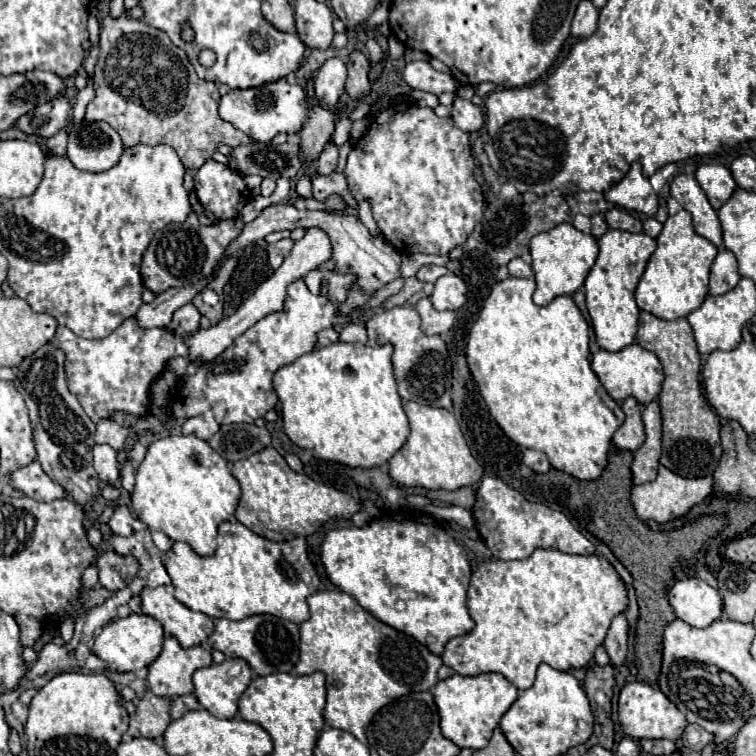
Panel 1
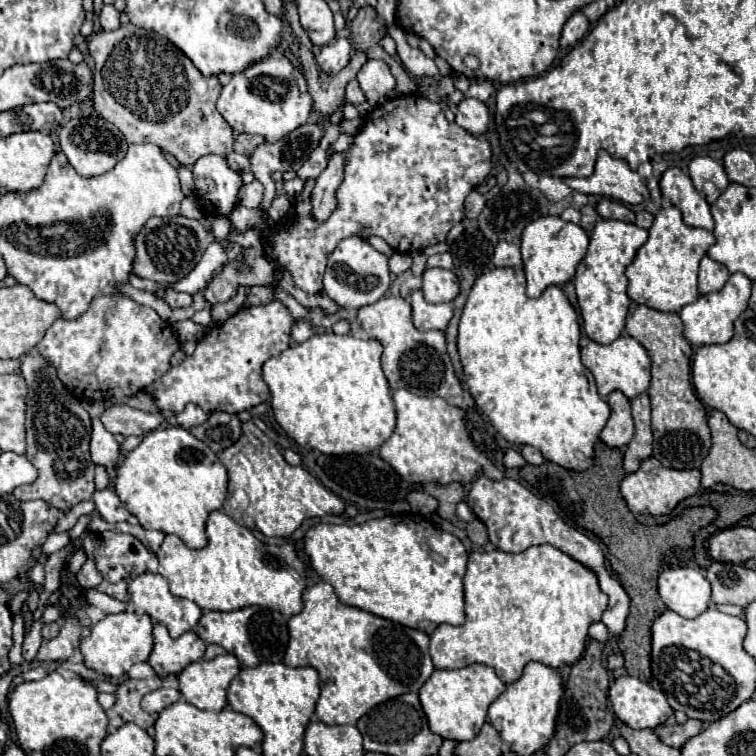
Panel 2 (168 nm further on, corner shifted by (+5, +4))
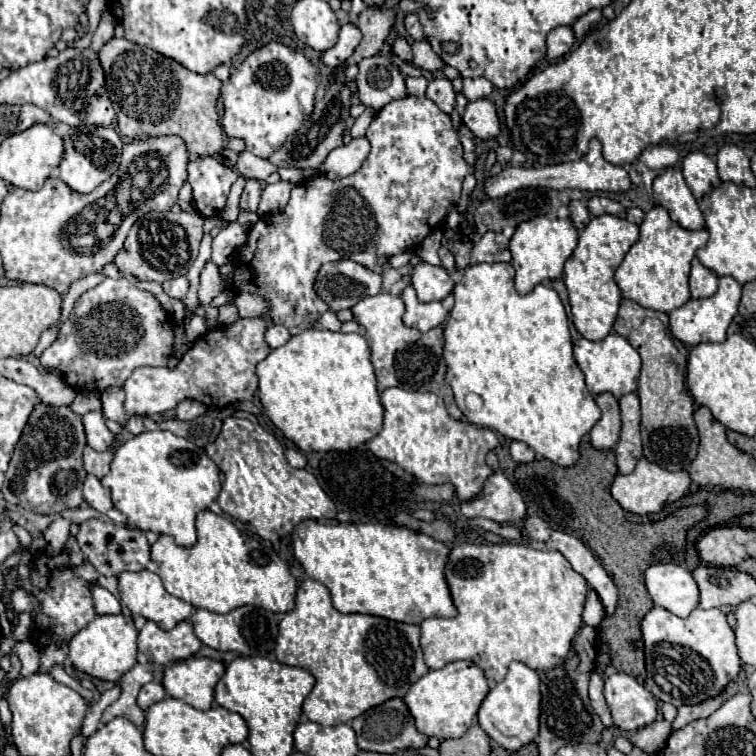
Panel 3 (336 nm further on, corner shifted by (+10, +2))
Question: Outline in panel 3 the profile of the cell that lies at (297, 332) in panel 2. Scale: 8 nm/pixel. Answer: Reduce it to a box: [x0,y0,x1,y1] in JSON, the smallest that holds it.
[265,324,291,348]

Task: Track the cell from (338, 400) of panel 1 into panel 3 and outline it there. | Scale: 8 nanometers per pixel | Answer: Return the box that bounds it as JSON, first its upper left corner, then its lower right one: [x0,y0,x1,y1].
[257,330,383,452]

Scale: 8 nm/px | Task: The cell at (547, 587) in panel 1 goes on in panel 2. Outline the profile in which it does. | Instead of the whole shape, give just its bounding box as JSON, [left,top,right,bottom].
[430,544,608,684]

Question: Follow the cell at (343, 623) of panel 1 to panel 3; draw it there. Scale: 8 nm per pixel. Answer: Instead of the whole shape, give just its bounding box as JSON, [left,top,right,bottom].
[275,580,429,726]

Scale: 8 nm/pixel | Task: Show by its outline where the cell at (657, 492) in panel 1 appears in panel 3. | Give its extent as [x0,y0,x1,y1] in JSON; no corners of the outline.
[611,458,691,514]

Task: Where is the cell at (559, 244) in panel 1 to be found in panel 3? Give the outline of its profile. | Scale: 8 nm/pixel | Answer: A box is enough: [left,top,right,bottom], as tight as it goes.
[509,216,577,294]

